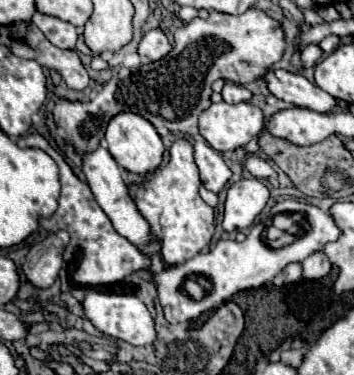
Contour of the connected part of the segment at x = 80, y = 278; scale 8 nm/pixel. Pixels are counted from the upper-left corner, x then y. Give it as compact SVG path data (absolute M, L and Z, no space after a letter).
M31 132L27 136L17 138L17 144L21 148L41 148L59 164L59 170L61 170L59 210L49 220L43 220L43 226L49 228L51 232L57 232L57 230L69 232L71 242L67 244L67 248L63 252L63 260L69 266L71 278L77 284L81 284L81 286L115 284L115 282L121 282L123 278L127 278L129 274L133 274L137 270L147 272L151 268L151 258L147 254L141 254L141 250L137 250L127 238L121 238L121 234L117 234L117 230L109 222L109 216L97 206L93 192L89 190L87 182L83 182L75 176L75 172L63 160L63 156L39 132Z

